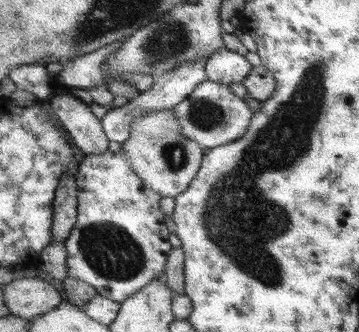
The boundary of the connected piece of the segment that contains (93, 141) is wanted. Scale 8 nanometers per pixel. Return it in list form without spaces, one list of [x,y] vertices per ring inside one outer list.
[[[65,88],[48,102],[56,118],[70,133],[73,144],[85,156],[108,151],[109,139],[102,129],[102,121],[92,113],[89,104]]]

